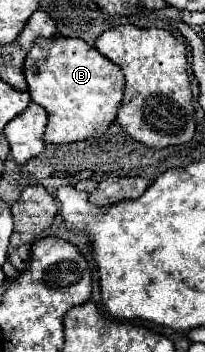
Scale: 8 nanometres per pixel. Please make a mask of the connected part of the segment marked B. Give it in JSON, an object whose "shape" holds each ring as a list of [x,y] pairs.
{"shape":[[[65,37],[39,39],[33,45],[25,61],[25,79],[31,99],[49,115],[43,139],[53,145],[101,137],[117,117],[125,87],[123,71],[115,63],[85,41]]]}

